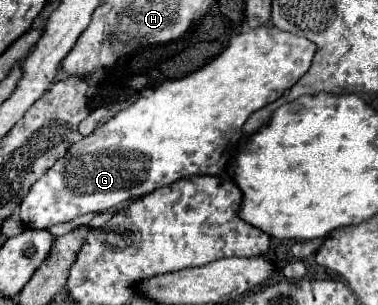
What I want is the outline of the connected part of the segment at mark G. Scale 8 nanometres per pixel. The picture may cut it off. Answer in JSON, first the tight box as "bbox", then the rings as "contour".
{"bbox":[20,26,316,228],"contour":[[[260,26],[232,36],[228,48],[214,62],[180,80],[165,80],[148,91],[138,92],[130,99],[128,108],[120,110],[114,118],[100,124],[90,136],[70,146],[66,156],[56,160],[56,164],[30,188],[30,194],[20,204],[20,220],[26,228],[50,228],[88,212],[122,208],[124,204],[182,178],[196,174],[220,176],[236,152],[234,132],[238,148],[238,142],[244,136],[242,124],[256,110],[278,100],[286,88],[292,88],[298,78],[308,72],[314,50],[316,46],[310,40],[282,32],[274,26]]]}

